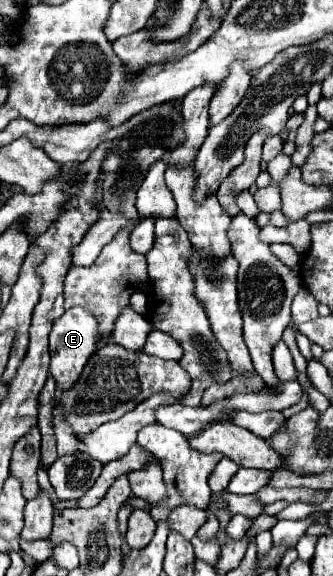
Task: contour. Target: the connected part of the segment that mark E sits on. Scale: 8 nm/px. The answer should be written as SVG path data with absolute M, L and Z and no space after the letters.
M70 308L66 310L54 324L50 332L50 376L56 382L58 390L68 390L76 380L80 378L80 372L84 370L84 364L88 358L98 350L98 320L84 308Z

